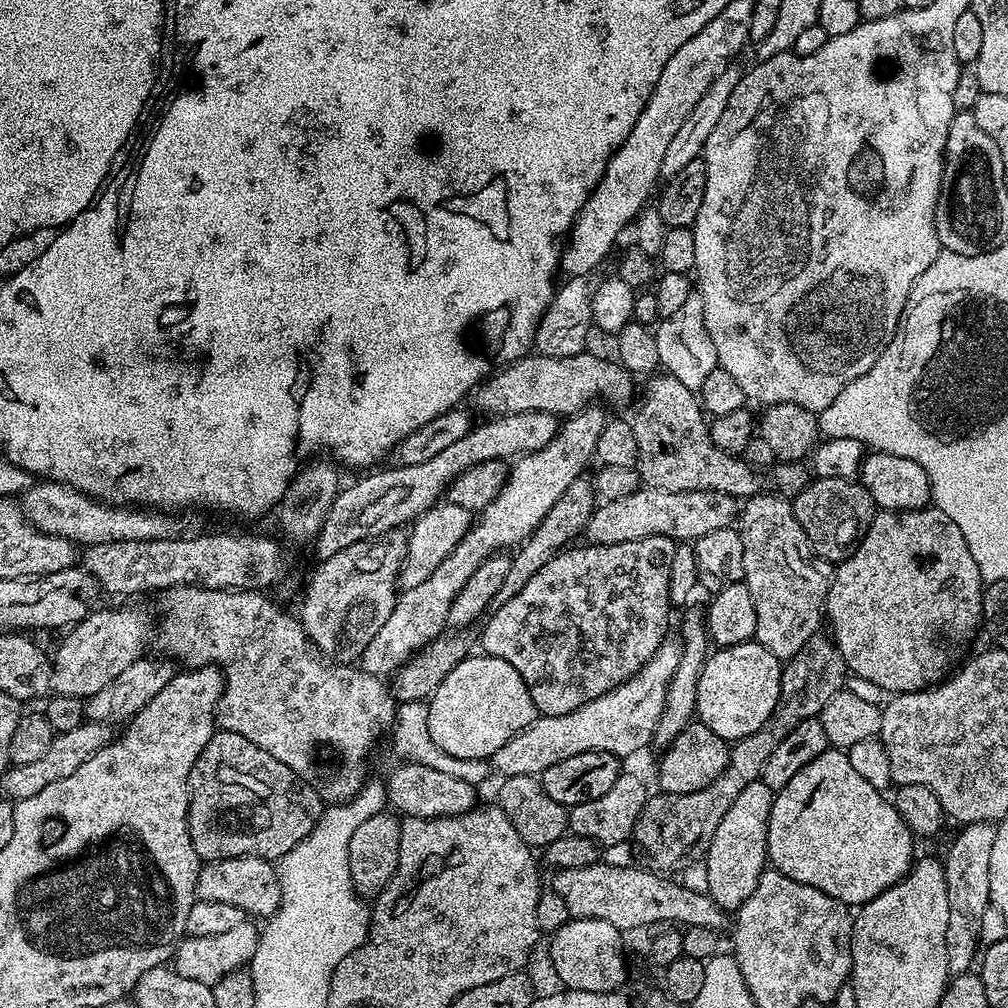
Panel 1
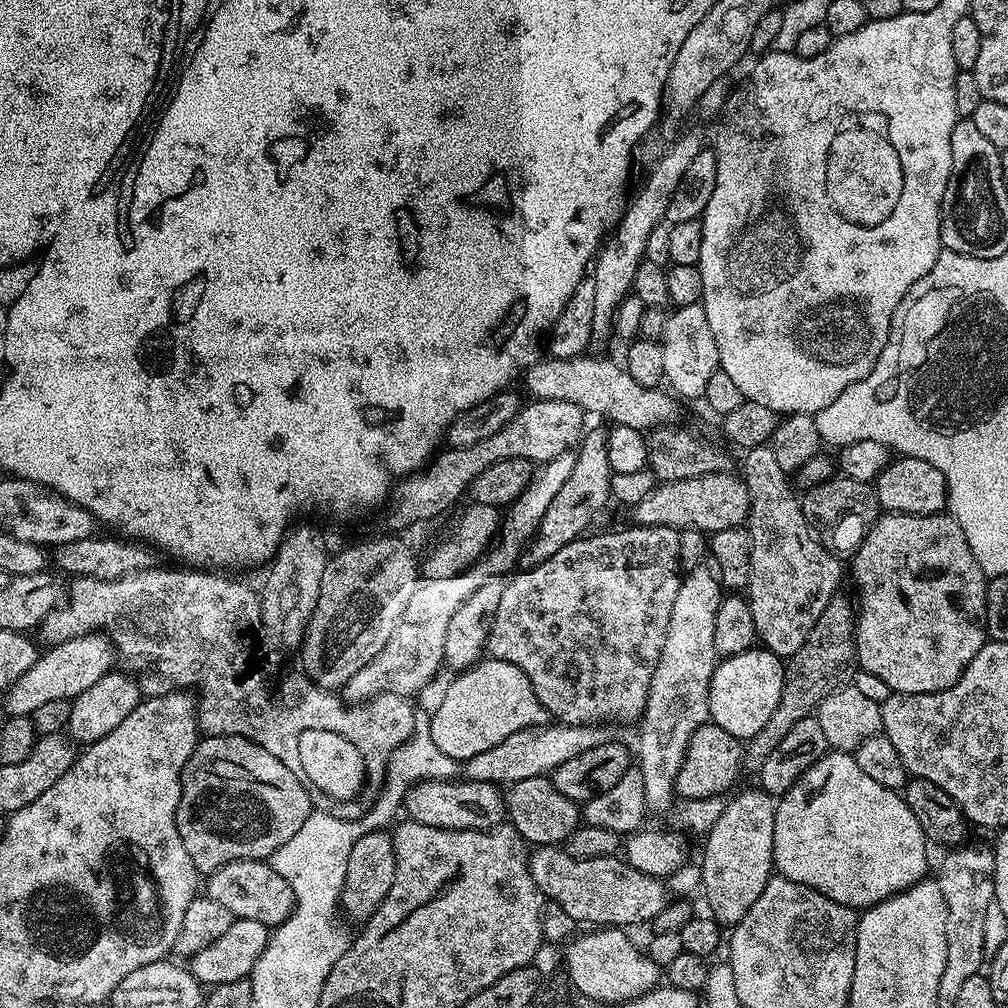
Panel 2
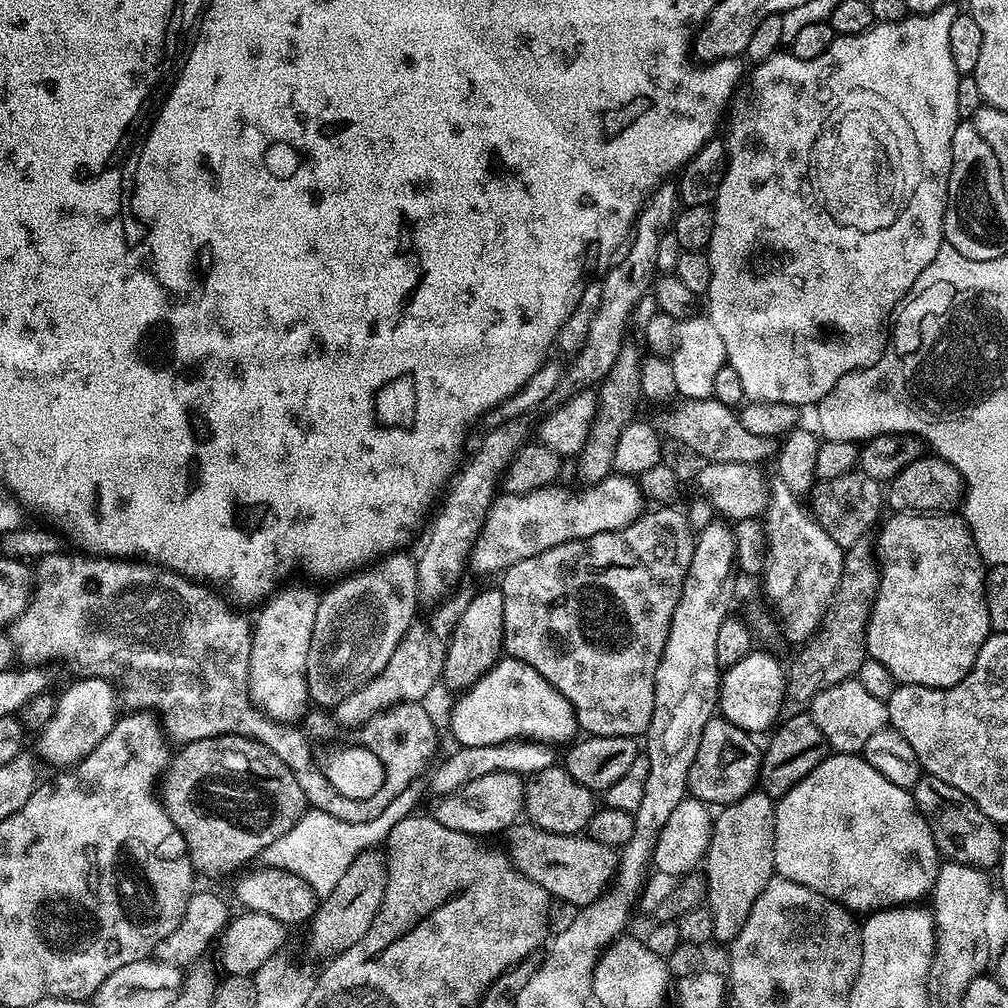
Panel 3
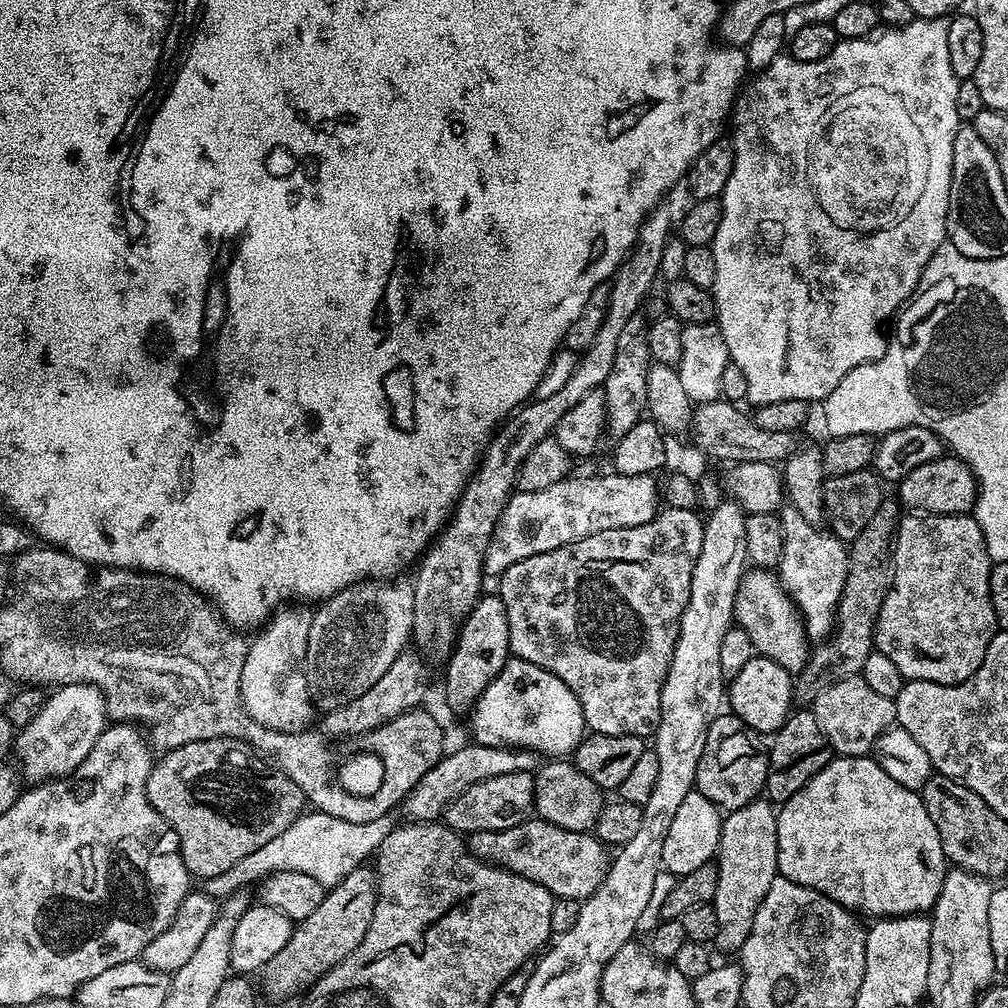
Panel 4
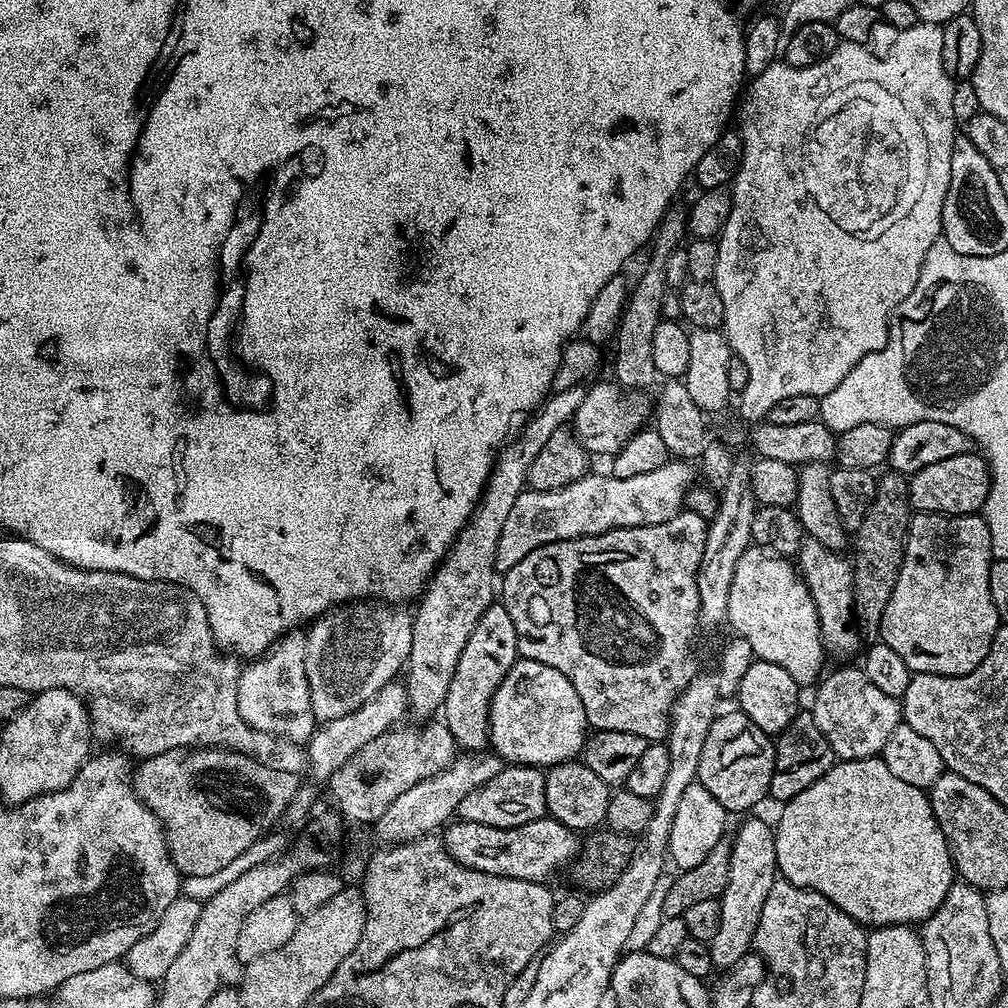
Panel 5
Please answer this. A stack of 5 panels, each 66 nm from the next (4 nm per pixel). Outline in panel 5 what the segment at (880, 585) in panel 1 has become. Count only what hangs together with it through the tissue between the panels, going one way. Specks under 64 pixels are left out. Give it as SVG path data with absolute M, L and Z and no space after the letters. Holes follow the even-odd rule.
M916 512L909 520L898 582L894 582L894 594L890 594L890 602L886 602L878 636L906 662L912 674L961 676L970 674L970 670L986 658L1002 623L994 598L990 598L993 559L990 530L983 515L942 516L938 512Z

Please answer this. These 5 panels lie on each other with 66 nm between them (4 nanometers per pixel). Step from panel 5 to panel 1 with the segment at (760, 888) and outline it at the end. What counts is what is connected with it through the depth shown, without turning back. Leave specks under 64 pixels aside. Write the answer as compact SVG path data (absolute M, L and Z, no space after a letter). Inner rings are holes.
M759 779L750 782L726 810L714 838L710 842L704 865L708 875L708 896L725 913L735 913L754 894L758 878L766 871L768 860L768 819L772 809L774 790Z

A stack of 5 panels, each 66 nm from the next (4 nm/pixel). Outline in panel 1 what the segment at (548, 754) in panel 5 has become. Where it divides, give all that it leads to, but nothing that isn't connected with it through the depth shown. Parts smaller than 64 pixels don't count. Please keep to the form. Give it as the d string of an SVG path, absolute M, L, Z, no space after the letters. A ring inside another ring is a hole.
M470 654L458 662L434 689L427 705L430 738L446 754L467 760L488 760L538 715L518 670L510 662L502 662L502 658L483 654Z

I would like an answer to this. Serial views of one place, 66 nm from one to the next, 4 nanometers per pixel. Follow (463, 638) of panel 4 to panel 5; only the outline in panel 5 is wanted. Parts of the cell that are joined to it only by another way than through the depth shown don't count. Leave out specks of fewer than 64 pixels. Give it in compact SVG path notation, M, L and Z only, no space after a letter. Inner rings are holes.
M494 602L478 618L474 630L470 630L470 638L462 650L462 658L458 658L458 666L454 670L454 678L450 681L450 690L446 690L446 698L442 709L442 722L456 739L457 749L465 753L483 752L489 747L488 715L496 688L506 678L510 666L518 659L516 647L518 634L514 630L514 621L503 606Z

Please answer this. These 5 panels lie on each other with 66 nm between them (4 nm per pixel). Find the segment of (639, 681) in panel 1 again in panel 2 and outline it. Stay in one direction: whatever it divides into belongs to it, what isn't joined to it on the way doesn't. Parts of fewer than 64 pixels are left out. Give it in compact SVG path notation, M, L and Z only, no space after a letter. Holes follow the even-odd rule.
M549 722L535 724L533 728L523 728L510 738L498 742L498 746L490 746L490 750L482 750L482 754L474 754L474 758L463 761L462 776L465 780L481 780L492 782L497 786L511 786L522 778L548 776L562 762L582 754L582 750L590 750L610 739L607 727L592 724L565 724Z

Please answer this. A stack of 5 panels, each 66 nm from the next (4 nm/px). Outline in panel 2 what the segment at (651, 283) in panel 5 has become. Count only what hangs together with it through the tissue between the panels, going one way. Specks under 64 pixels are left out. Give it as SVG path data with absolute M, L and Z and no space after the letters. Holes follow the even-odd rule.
M589 427L583 433L578 449L575 451L574 471L570 473L570 478L566 478L562 490L558 490L554 502L550 502L546 514L542 514L540 525L536 527L534 539L531 541L532 552L521 551L518 561L521 569L538 566L546 562L546 558L558 554L562 546L581 539L589 531L588 523L608 500L610 501L614 473L608 457L608 434L603 427L591 428Z

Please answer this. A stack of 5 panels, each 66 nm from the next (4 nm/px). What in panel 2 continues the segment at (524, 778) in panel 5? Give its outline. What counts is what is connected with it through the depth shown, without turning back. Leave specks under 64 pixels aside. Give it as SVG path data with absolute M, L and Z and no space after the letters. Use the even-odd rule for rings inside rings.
M417 780L404 796L402 805L407 819L422 826L466 830L495 828L506 816L506 796L497 785L481 780Z

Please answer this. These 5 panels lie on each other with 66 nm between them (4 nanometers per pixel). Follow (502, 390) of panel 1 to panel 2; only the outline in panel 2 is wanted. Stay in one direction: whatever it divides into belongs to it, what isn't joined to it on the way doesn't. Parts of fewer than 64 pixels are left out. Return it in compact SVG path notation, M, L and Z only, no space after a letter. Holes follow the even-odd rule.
M592 355L575 356L569 360L541 358L524 373L522 384L528 387L529 397L574 402L585 413L597 412L600 416L609 416L613 425L648 430L677 419L680 408L676 405L678 400L675 395L660 388L642 386L634 382L634 378L630 378L630 374L617 361L615 364L612 360L599 360Z

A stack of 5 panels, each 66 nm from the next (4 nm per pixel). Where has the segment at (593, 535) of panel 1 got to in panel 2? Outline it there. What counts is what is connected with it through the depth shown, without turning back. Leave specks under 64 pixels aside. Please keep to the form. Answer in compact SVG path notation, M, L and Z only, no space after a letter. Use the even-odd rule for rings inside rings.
M731 471L711 472L705 476L661 483L656 486L660 488L654 489L653 492L645 491L642 502L635 504L635 523L645 528L696 528L705 534L741 527L747 521L748 512L752 508L752 494L739 475L732 475Z

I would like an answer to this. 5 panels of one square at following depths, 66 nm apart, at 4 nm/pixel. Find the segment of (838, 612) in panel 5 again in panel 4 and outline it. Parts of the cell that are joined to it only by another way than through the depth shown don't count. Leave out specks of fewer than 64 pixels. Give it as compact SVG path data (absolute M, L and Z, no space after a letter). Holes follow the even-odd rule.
M781 507L778 519L780 536L784 539L778 561L780 586L798 609L799 619L809 641L827 640L834 632L836 607L846 582L848 548L845 541L832 535L831 531L821 530L817 525L806 522L806 518L802 518L796 508Z

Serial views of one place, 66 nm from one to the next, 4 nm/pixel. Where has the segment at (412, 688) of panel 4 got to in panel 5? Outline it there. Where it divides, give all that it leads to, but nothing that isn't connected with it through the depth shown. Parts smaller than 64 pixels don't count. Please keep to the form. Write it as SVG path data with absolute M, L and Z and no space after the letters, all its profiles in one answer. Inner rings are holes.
M393 682L382 686L374 698L370 698L358 710L342 714L342 718L323 721L306 744L306 768L312 771L316 780L331 781L333 774L350 759L355 752L362 750L366 742L378 738L383 732L391 732L401 723L408 712L408 690L403 683Z

